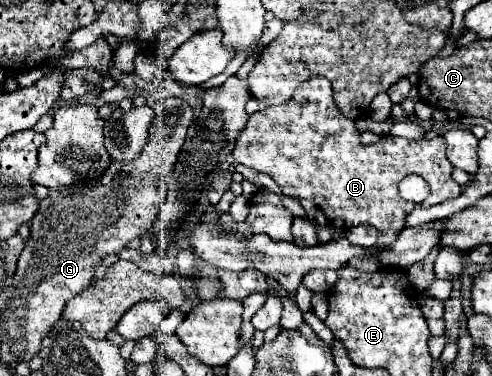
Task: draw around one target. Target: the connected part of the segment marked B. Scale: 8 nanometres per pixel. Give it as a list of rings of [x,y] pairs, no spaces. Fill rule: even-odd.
[[[312,76],[304,80],[288,102],[252,114],[236,138],[232,156],[234,162],[272,176],[286,196],[310,198],[324,212],[328,222],[342,232],[348,232],[360,224],[374,226],[378,230],[378,246],[388,246],[388,242],[396,238],[396,234],[404,228],[404,218],[414,206],[412,202],[406,202],[398,196],[398,182],[406,174],[420,174],[430,186],[430,196],[420,206],[440,204],[462,194],[462,186],[452,178],[454,166],[446,158],[446,142],[442,136],[420,142],[398,136],[382,136],[376,144],[362,144],[360,130],[356,130],[352,118],[340,114],[338,106],[334,104],[332,82],[324,76]]]

